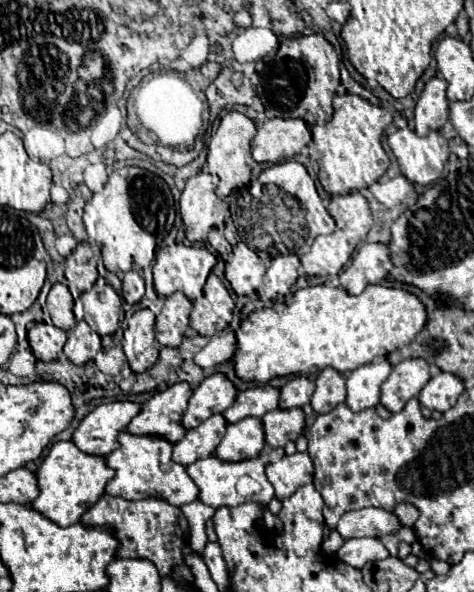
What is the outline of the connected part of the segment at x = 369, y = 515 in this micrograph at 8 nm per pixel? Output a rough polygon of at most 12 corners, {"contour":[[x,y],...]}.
{"contour":[[376,507],[348,511],[336,523],[344,541],[396,533],[396,515]]}

